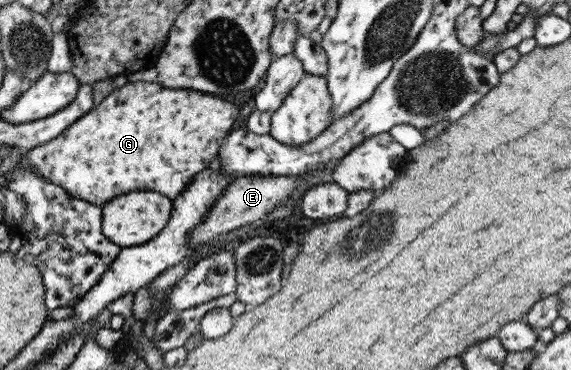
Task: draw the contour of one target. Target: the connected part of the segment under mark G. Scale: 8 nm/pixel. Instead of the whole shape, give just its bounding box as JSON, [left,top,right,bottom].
[21,82,239,208]

